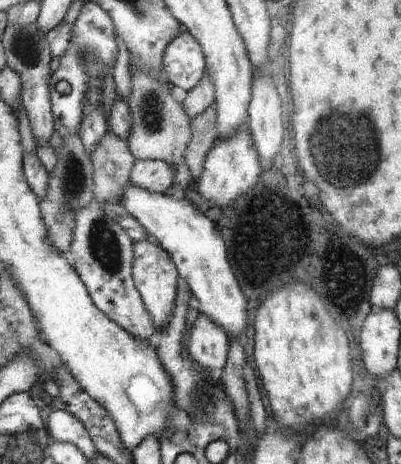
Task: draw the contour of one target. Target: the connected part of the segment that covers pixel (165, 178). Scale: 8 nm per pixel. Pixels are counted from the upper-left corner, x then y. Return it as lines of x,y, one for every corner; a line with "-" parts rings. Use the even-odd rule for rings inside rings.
135,160
128,180
145,190
163,193
174,182
174,168
165,161

